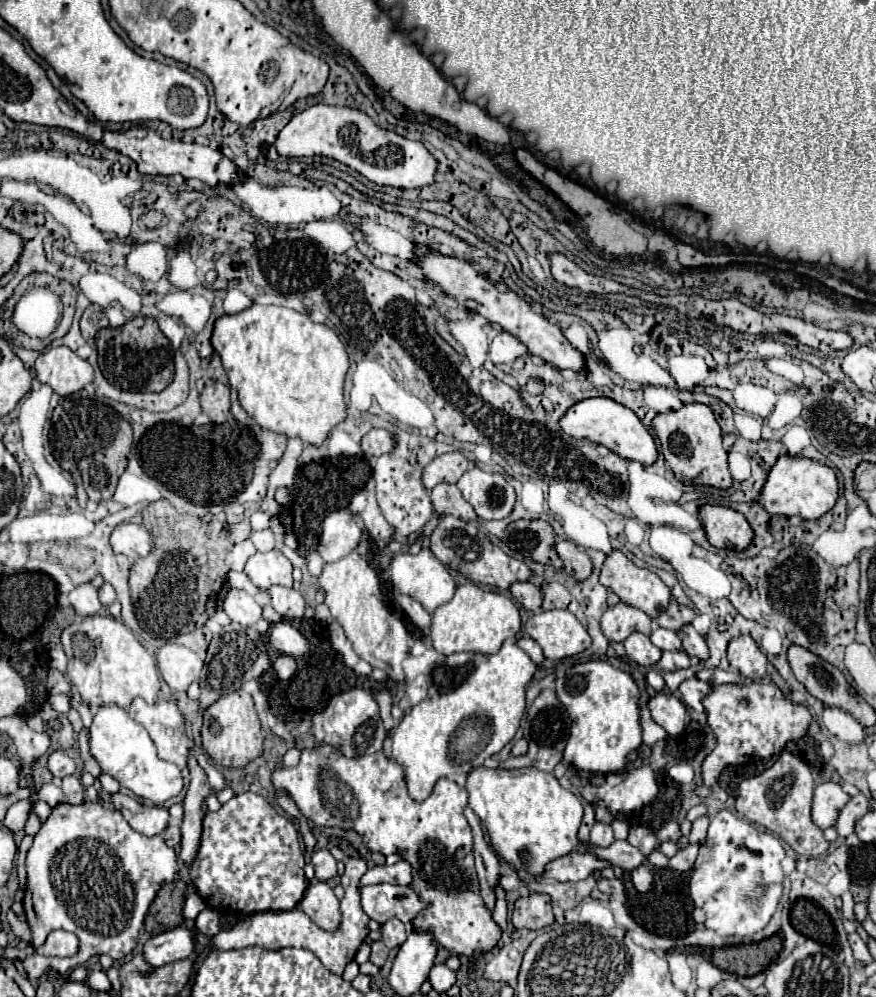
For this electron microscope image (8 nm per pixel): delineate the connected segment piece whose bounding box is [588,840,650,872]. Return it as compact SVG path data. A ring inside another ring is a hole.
M616 840L614 846L608 846L608 848L594 848L592 844L588 844L588 848L594 850L596 854L602 854L602 858L610 858L610 862L614 862L614 866L620 866L622 870L628 870L628 872L642 864L650 866L648 856L642 854L632 844L628 844L626 840Z

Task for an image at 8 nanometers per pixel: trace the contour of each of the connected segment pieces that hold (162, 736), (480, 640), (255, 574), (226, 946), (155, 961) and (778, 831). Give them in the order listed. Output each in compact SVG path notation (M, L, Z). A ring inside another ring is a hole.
M136 698L130 704L128 714L132 720L148 728L148 734L158 748L158 758L174 762L182 770L184 786L188 786L188 780L190 780L188 766L186 766L188 736L186 736L184 718L178 706L166 700L158 700L156 704L150 706L142 698Z
M472 582L456 588L454 598L432 614L432 646L444 656L454 652L496 654L502 642L520 632L520 612L514 600L500 592L484 590Z
M278 550L256 552L246 562L244 572L252 580L252 584L258 586L258 590L264 594L270 586L292 586L292 564Z
M348 858L346 860L346 872L342 876L342 888L346 890L344 900L340 902L342 906L342 922L340 928L334 932L326 932L296 906L292 910L278 910L278 912L256 912L248 916L246 920L238 922L230 930L222 930L212 938L212 948L214 950L236 950L236 948L248 948L248 946L258 946L258 948L268 948L268 950L280 950L280 948L304 948L310 950L322 964L328 968L332 974L342 974L346 964L354 960L356 950L368 936L368 916L364 914L360 906L360 892L358 892L358 878L368 870L366 862L362 858Z
M178 926L174 930L162 932L158 936L152 936L142 952L146 962L152 966L162 966L168 962L176 962L182 958L188 958L194 952L196 946L196 934L188 926Z
M784 750L778 760L758 776L746 778L736 796L736 812L730 810L718 812L710 818L710 828L704 844L700 846L700 854L694 864L694 872L690 878L690 896L696 908L702 908L706 914L706 928L714 930L720 936L740 936L748 938L760 930L764 930L776 912L776 906L782 898L784 872L780 862L784 860L785 851L792 846L798 854L804 856L822 856L828 850L828 842L824 840L822 830L814 826L810 818L814 780L810 766L800 757Z

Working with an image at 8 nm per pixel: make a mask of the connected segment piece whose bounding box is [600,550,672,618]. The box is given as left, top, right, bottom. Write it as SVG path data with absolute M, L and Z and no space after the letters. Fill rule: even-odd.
M614 550L612 554L608 554L608 558L606 558L604 566L602 566L602 572L600 572L600 582L602 582L602 586L616 592L624 604L640 608L650 618L656 618L660 612L664 612L668 608L670 600L672 600L670 588L654 572L650 572L646 568L638 568L620 550Z

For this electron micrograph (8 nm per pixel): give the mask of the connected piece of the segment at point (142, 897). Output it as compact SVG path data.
M62 802L62 804L58 804L58 806L52 808L52 814L48 816L48 820L42 824L40 832L36 834L34 846L30 848L28 858L26 858L26 870L28 870L28 884L26 884L26 890L24 890L24 900L22 900L22 904L24 904L24 912L26 912L26 918L28 918L28 924L30 924L30 928L32 928L32 944L34 944L36 948L42 946L42 944L46 942L46 936L48 936L52 930L66 930L66 932L72 932L72 934L76 934L76 936L80 938L80 952L78 952L76 956L70 956L70 958L50 958L50 956L42 956L42 954L28 956L28 958L22 962L22 964L24 964L24 970L26 970L26 974L28 974L30 980L38 980L40 976L46 976L50 970L56 970L58 974L66 974L66 972L74 970L76 966L82 966L88 958L92 958L92 956L96 956L96 954L108 954L112 960L122 960L126 954L130 954L130 952L134 950L134 946L136 946L136 940L138 940L140 930L144 928L144 916L146 916L146 912L148 912L150 902L154 900L154 896L156 896L156 892L160 890L160 886L166 884L166 882L172 882L174 876L178 874L178 858L176 858L174 848L168 848L160 836L148 838L148 836L142 836L142 834L138 834L136 830L132 830L130 824L124 820L124 816L122 816L118 810L108 810L108 808L104 808L100 802L82 802L82 804L78 804L78 806Z

